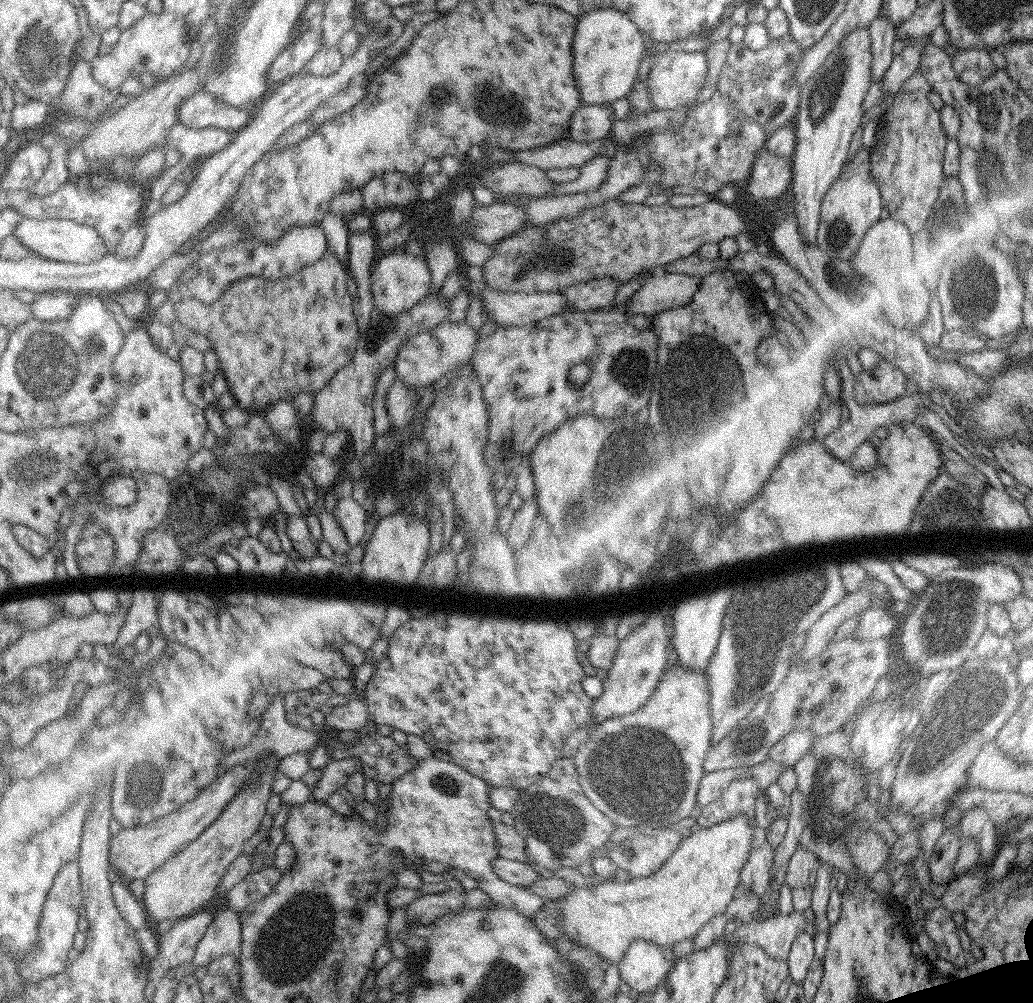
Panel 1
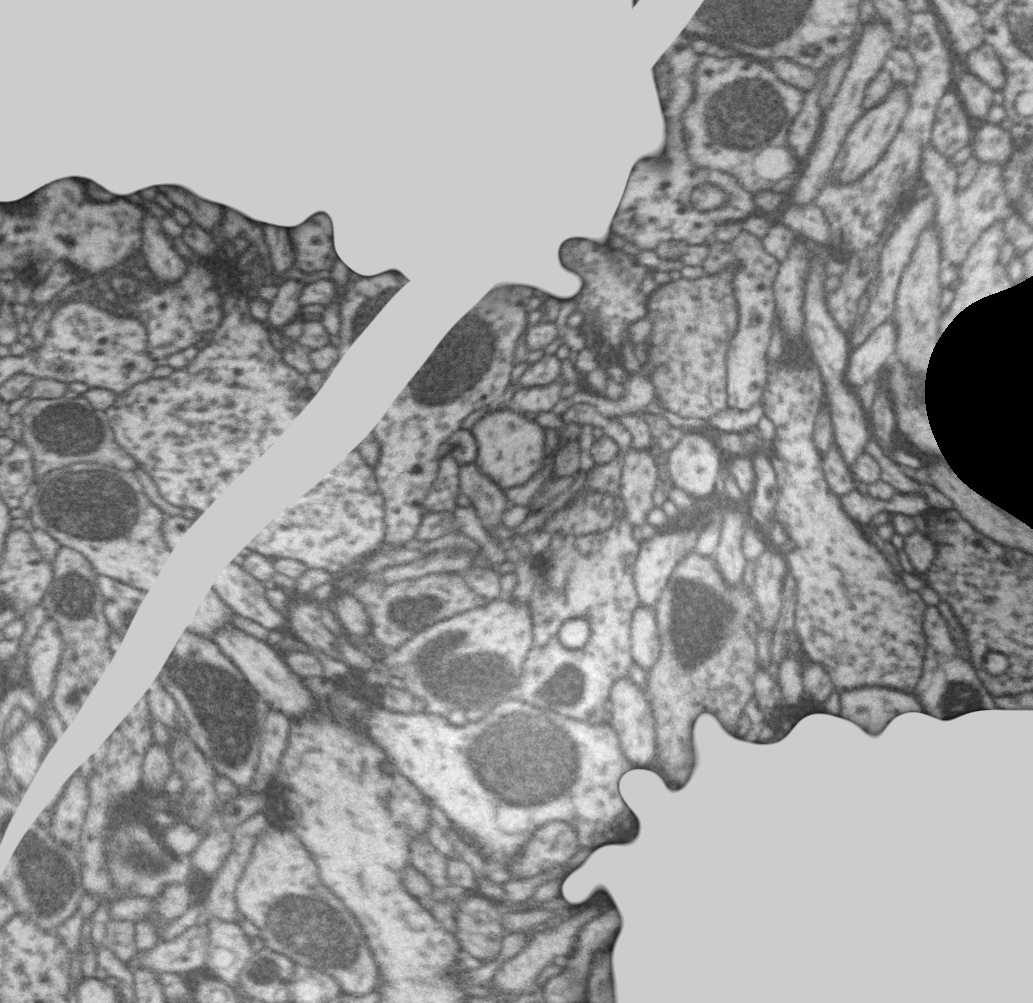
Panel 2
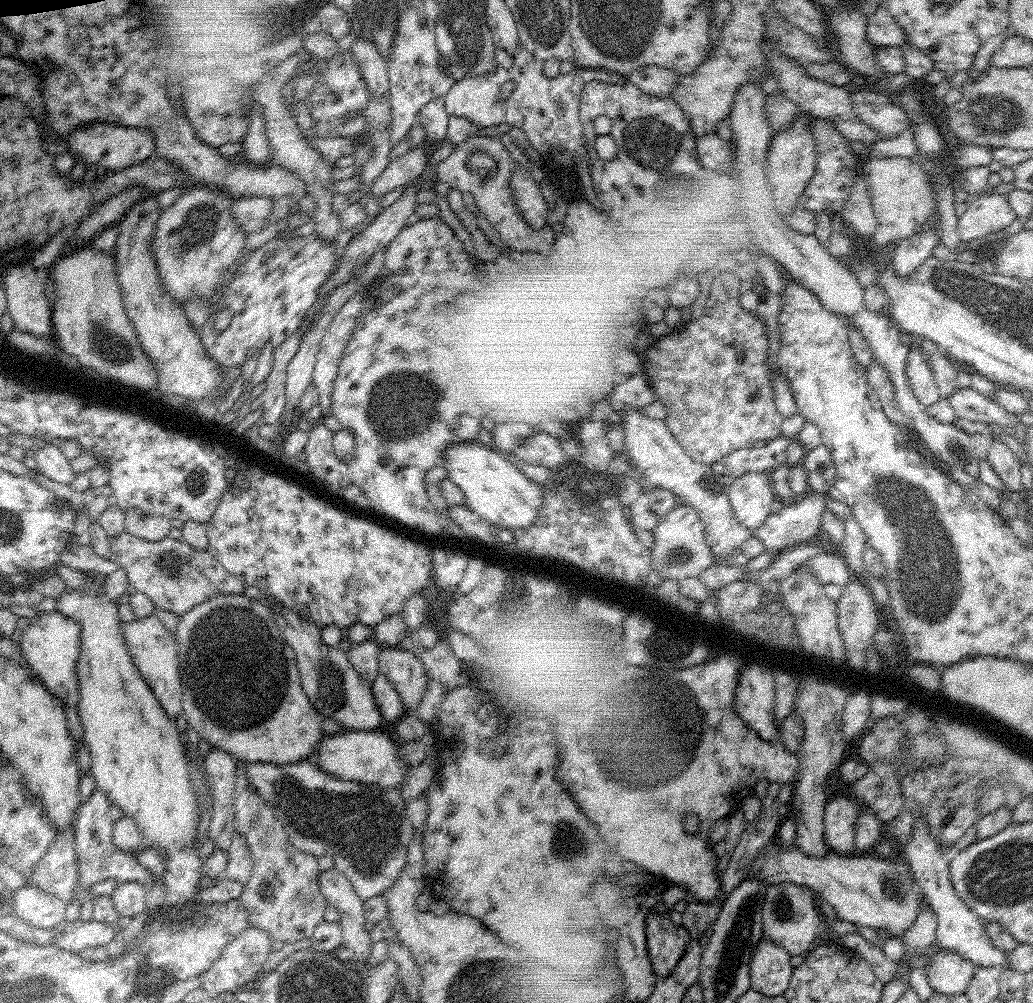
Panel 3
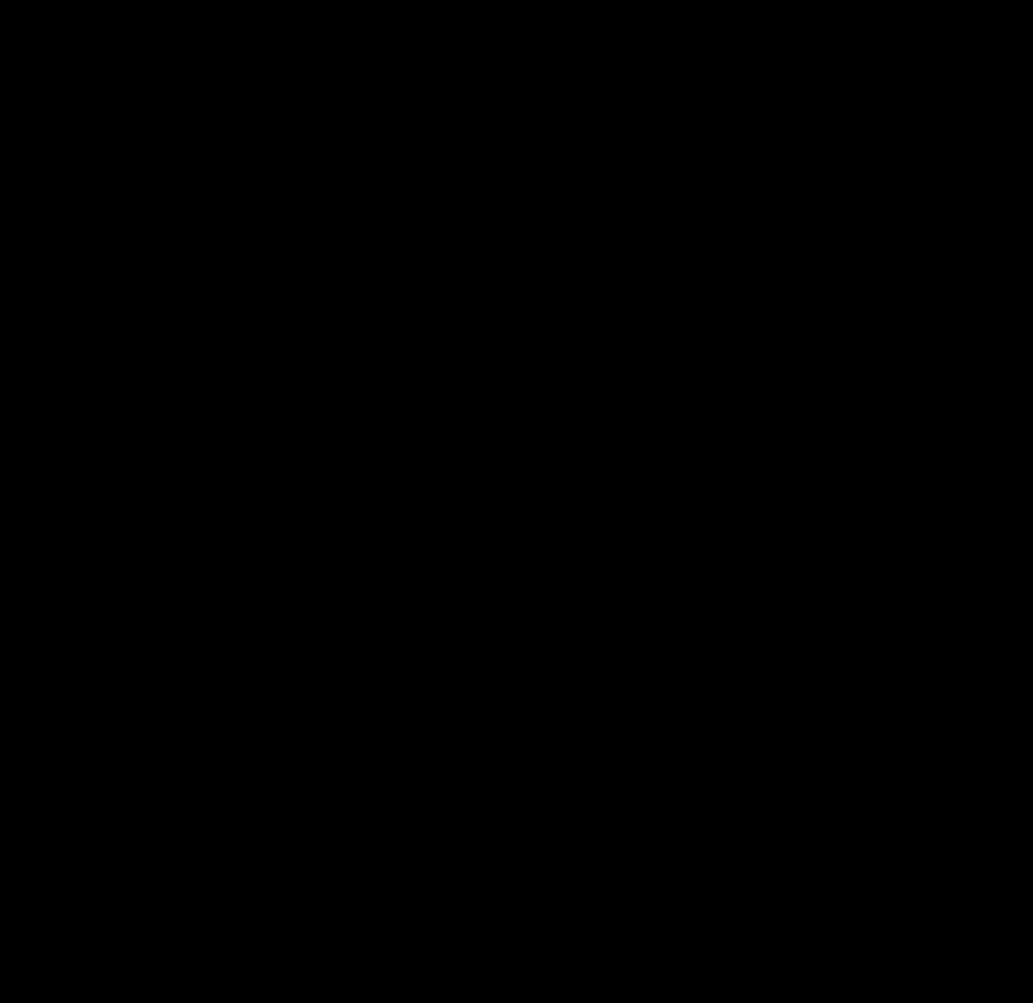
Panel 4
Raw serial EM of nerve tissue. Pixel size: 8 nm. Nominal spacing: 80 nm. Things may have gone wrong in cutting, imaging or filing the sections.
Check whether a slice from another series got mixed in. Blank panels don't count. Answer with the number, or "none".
none

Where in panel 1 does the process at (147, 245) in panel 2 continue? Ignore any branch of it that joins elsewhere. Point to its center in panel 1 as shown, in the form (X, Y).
(337, 771)

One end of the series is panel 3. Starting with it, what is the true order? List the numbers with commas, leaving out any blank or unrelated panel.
3, 1, 2

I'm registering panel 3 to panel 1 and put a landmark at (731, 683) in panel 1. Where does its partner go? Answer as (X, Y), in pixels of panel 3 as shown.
(309, 792)

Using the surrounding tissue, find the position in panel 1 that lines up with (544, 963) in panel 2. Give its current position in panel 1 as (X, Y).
(879, 326)

